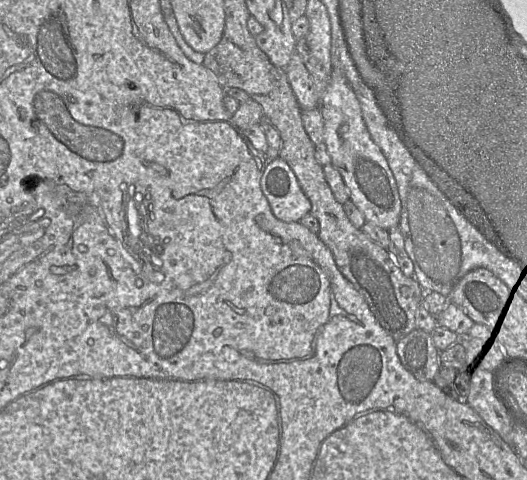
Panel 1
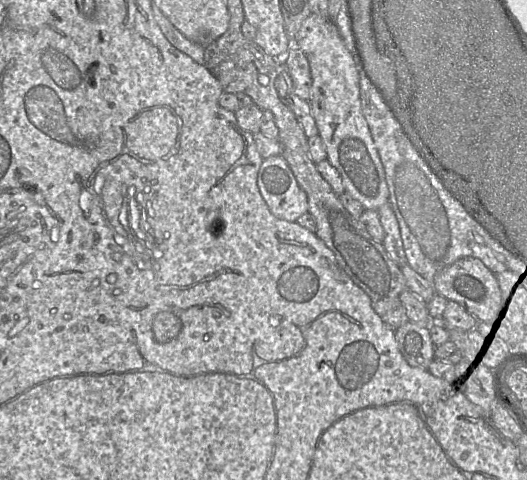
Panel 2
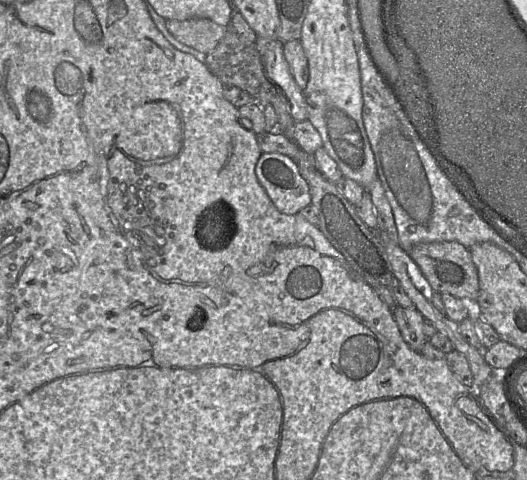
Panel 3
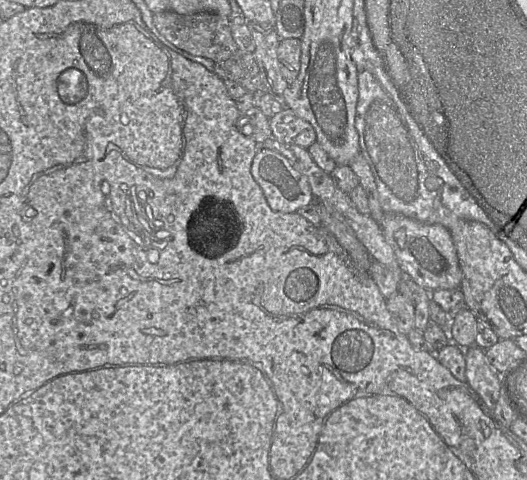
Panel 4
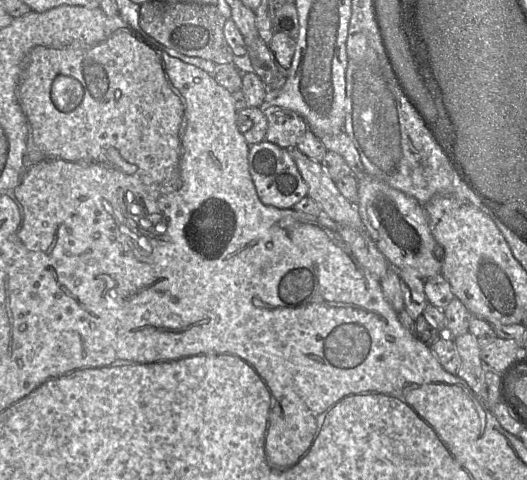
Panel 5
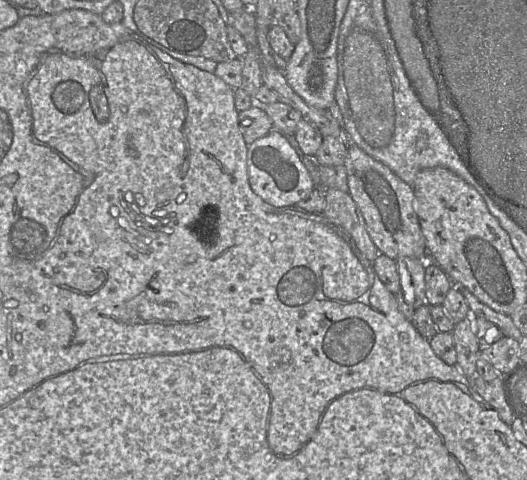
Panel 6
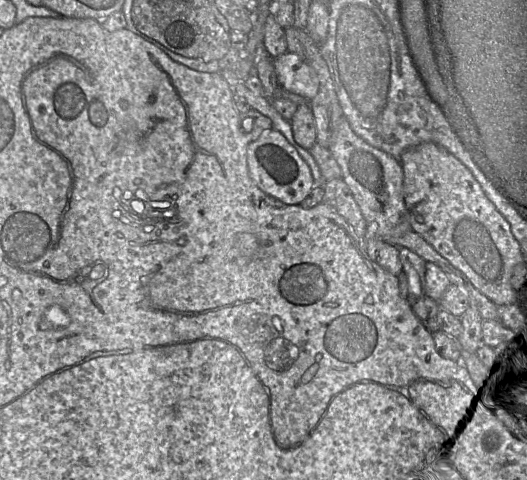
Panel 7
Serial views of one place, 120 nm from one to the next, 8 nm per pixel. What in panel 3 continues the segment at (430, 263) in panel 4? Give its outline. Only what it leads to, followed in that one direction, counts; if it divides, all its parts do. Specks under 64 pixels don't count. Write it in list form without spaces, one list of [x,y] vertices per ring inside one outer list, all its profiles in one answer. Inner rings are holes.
[[[455,241],[421,243],[415,245],[408,254],[435,292],[449,293],[469,304],[475,303],[479,293],[479,280],[468,248]]]

